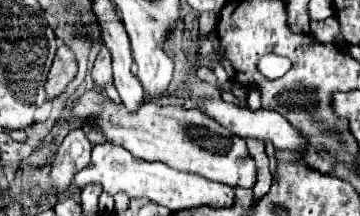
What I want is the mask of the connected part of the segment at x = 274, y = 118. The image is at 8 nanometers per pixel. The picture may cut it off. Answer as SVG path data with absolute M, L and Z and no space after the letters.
M206 100L202 106L202 112L218 120L224 128L232 130L234 134L242 138L258 138L258 140L272 140L276 148L284 150L304 150L306 138L294 130L280 112L272 110L258 110L252 112L248 108L238 108L234 104L226 104L224 100Z

